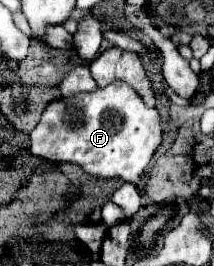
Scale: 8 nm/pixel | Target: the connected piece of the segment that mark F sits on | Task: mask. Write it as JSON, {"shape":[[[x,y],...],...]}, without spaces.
{"shape":[[[114,81],[90,93],[78,93],[48,103],[40,123],[30,133],[30,143],[32,143],[30,151],[36,157],[42,157],[52,163],[74,163],[90,175],[120,177],[140,187],[144,183],[144,173],[148,171],[150,161],[162,143],[162,119],[160,113],[156,109],[150,109],[144,103],[144,99],[134,89],[130,89],[124,81]]]}

